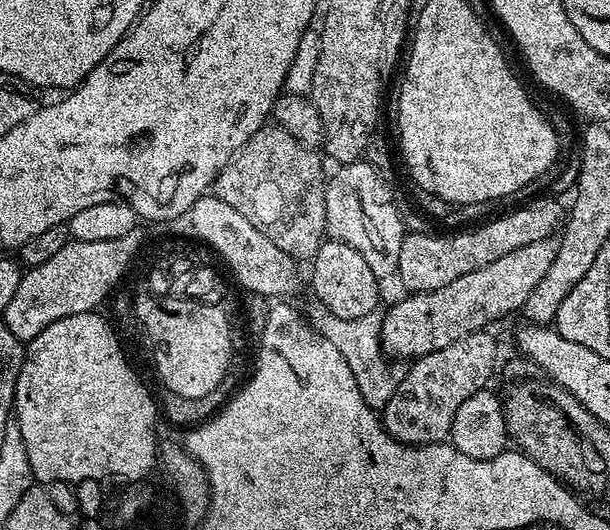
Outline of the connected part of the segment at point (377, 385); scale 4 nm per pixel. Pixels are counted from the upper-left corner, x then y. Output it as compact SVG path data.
M314 305L308 311L308 322L325 339L332 341L336 349L340 349L340 357L348 361L348 369L352 369L352 377L356 377L356 385L366 404L375 409L385 407L394 392L396 379L390 376L390 367L386 364L388 359L382 349L382 315L375 313L355 319L341 319L330 314L325 307Z

